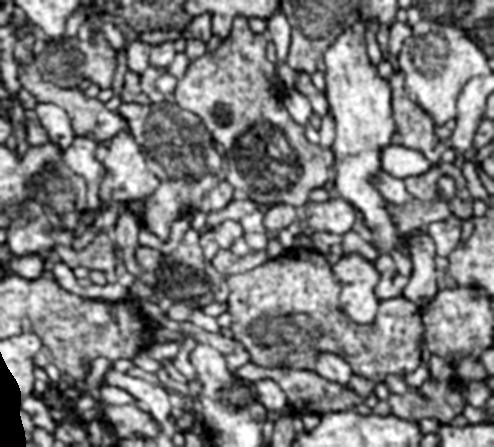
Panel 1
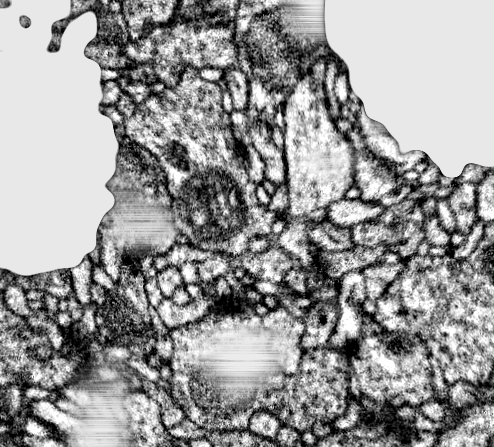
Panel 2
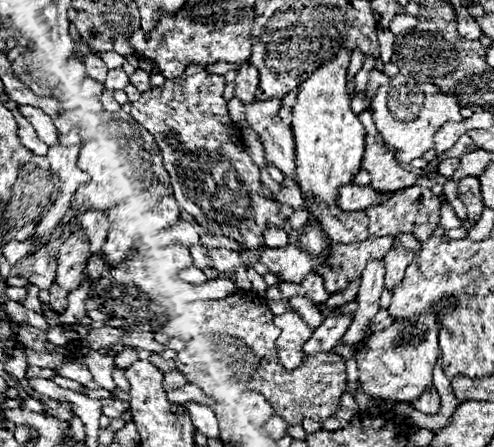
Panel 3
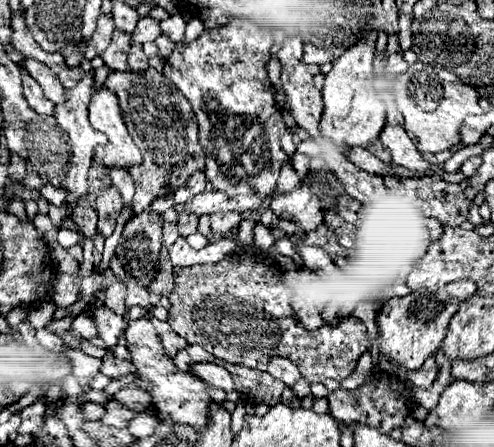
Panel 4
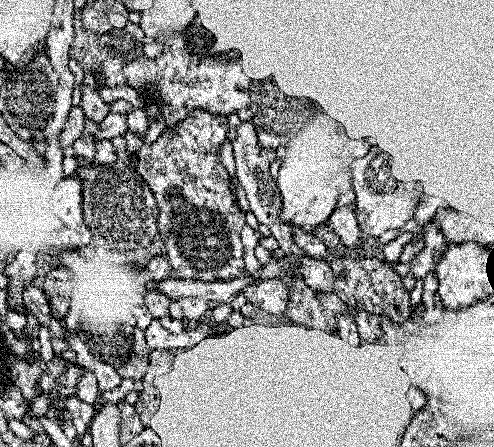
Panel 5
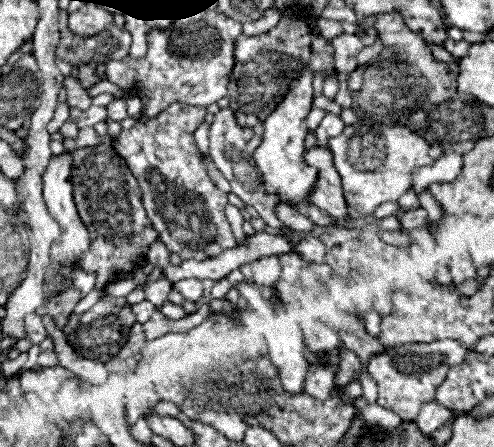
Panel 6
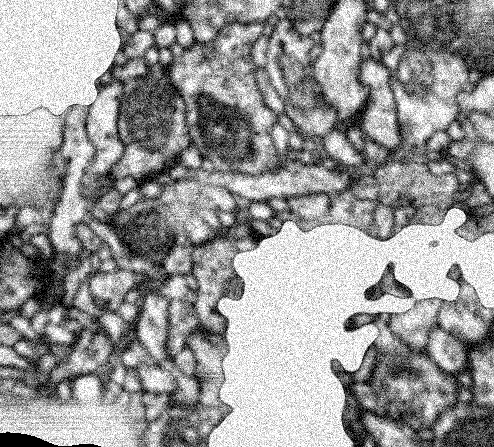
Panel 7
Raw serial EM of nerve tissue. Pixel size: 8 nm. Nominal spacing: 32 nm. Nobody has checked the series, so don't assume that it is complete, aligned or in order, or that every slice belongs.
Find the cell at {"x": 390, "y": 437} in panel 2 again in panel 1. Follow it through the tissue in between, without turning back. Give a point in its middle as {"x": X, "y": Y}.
{"x": 438, "y": 400}

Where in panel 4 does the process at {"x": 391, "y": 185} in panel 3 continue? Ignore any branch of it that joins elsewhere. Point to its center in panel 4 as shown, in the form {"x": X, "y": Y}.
{"x": 406, "y": 156}

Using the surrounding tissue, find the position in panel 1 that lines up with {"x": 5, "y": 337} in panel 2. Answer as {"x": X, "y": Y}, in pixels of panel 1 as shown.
{"x": 64, "y": 314}

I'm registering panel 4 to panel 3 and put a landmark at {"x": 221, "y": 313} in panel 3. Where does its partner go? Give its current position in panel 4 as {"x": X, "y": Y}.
{"x": 216, "y": 277}

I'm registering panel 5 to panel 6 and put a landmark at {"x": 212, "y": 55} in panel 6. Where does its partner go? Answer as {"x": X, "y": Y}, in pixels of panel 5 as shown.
{"x": 233, "y": 59}

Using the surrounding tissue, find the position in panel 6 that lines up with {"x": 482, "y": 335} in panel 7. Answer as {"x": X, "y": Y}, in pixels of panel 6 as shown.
{"x": 478, "y": 404}

